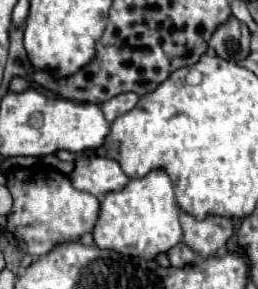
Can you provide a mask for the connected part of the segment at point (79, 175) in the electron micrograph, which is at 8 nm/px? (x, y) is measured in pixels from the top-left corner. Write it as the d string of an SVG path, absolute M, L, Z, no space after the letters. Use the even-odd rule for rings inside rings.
M80 152L74 160L70 182L74 188L90 192L98 200L102 200L106 192L124 188L124 184L128 182L128 176L122 172L116 160Z

